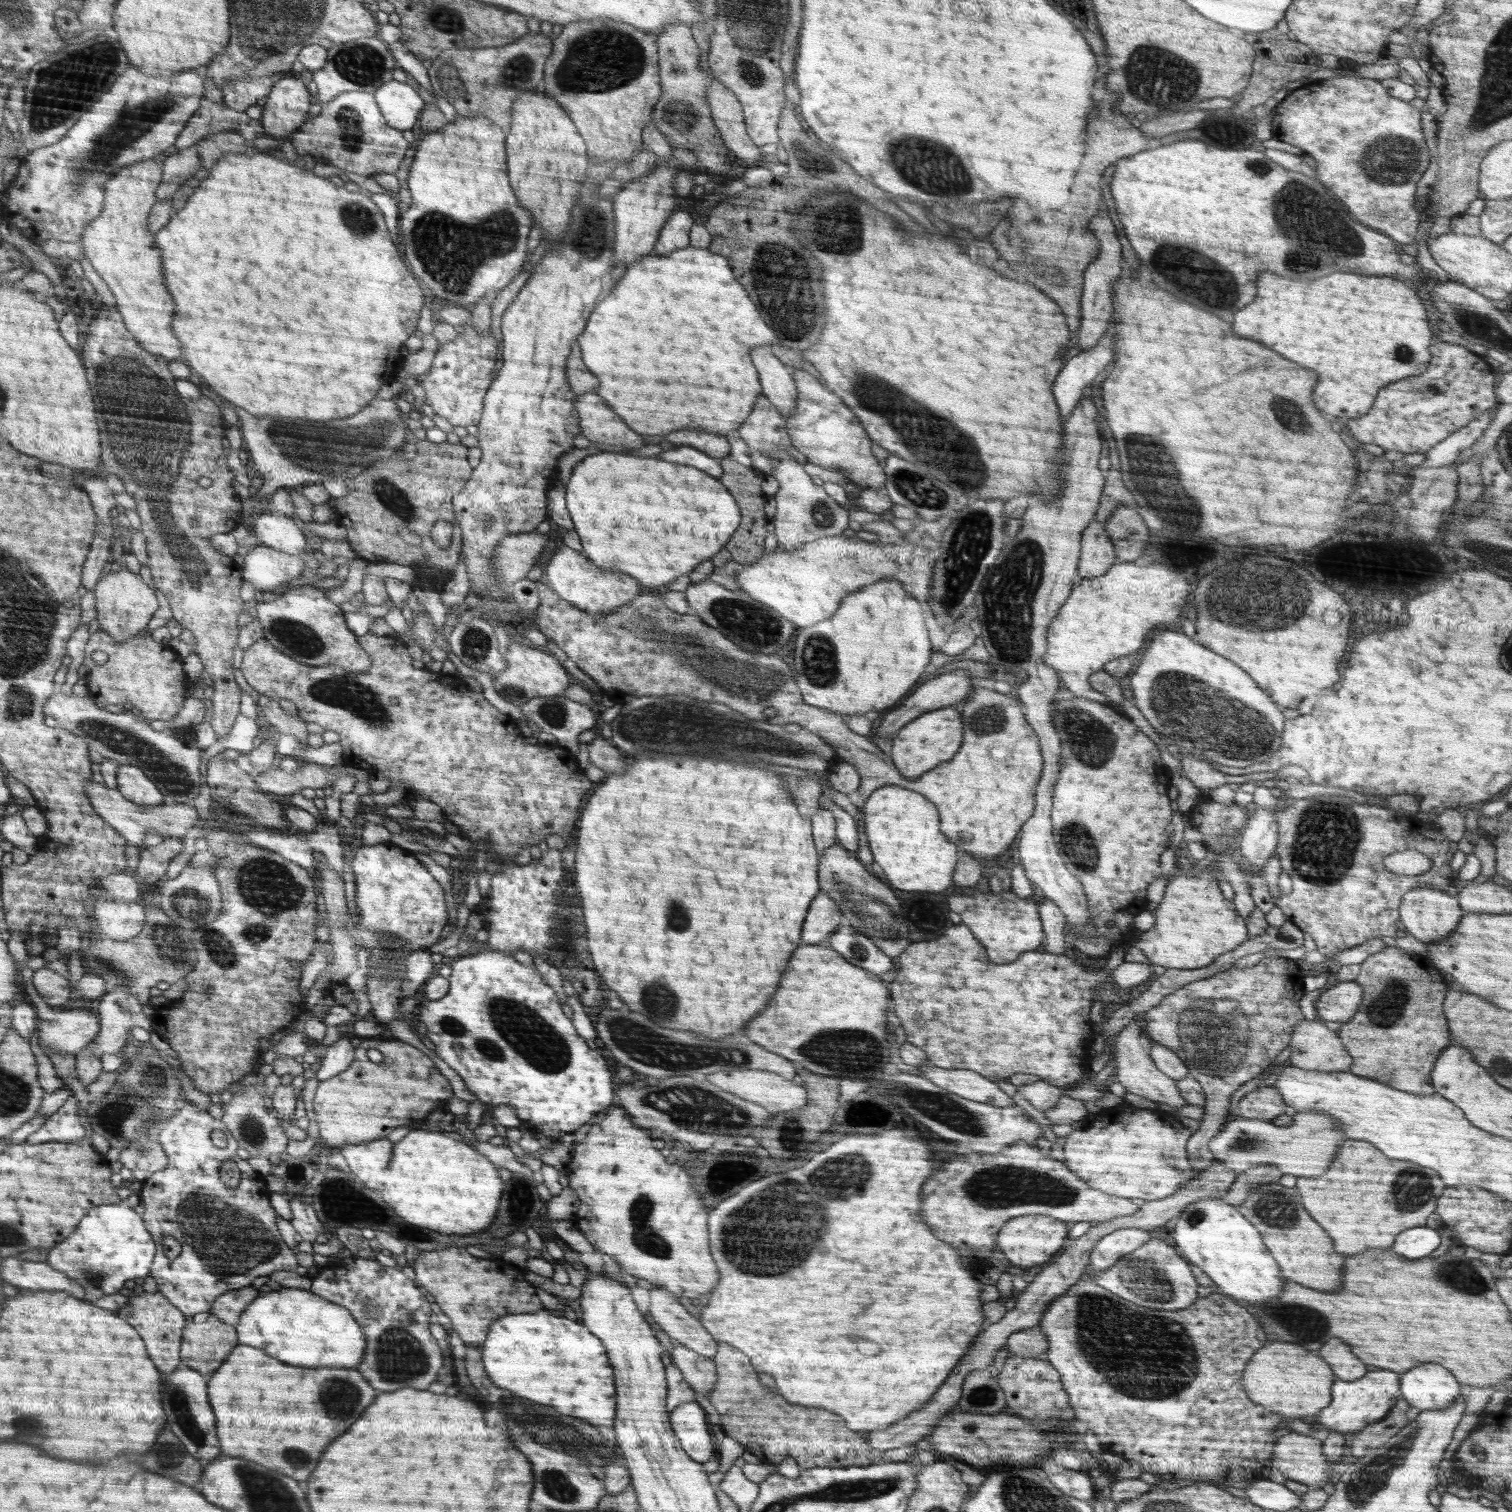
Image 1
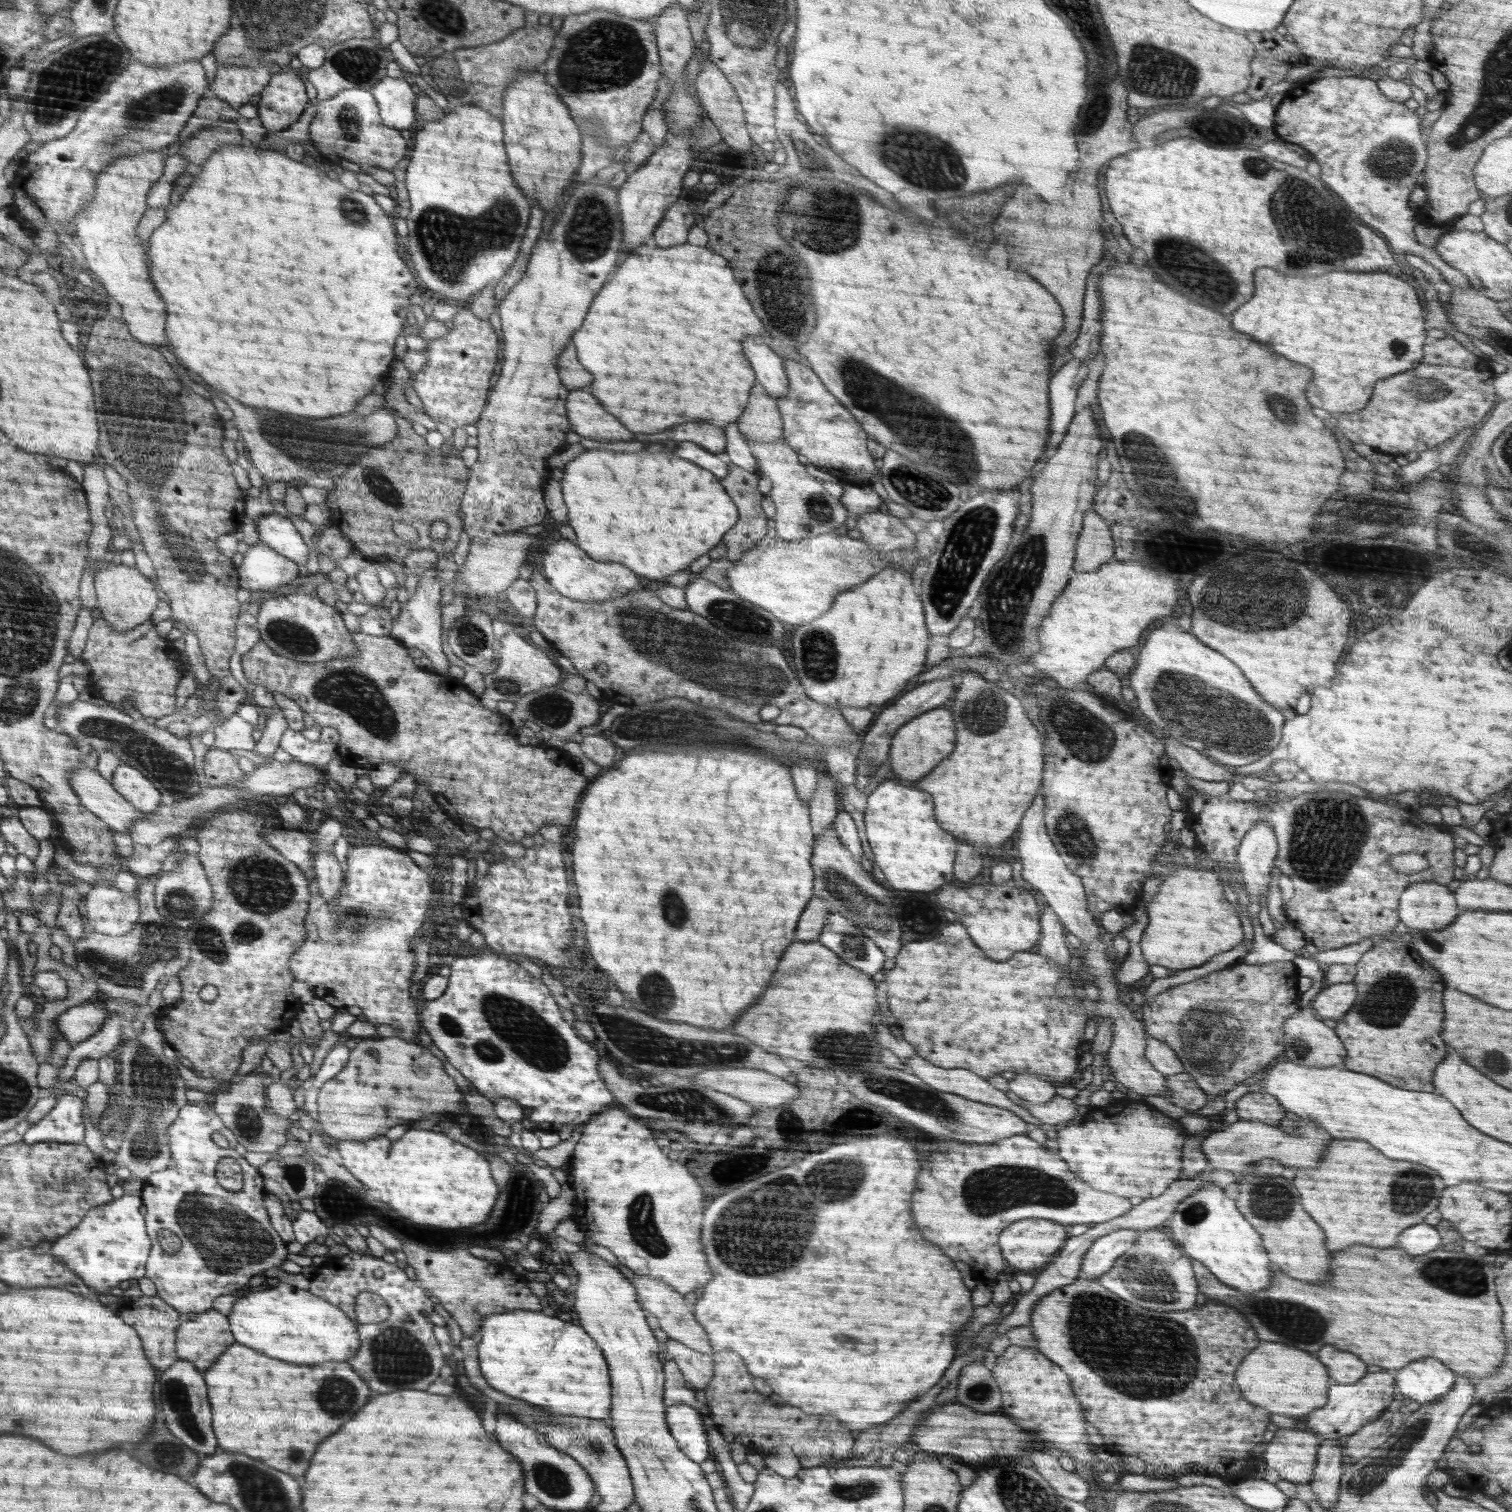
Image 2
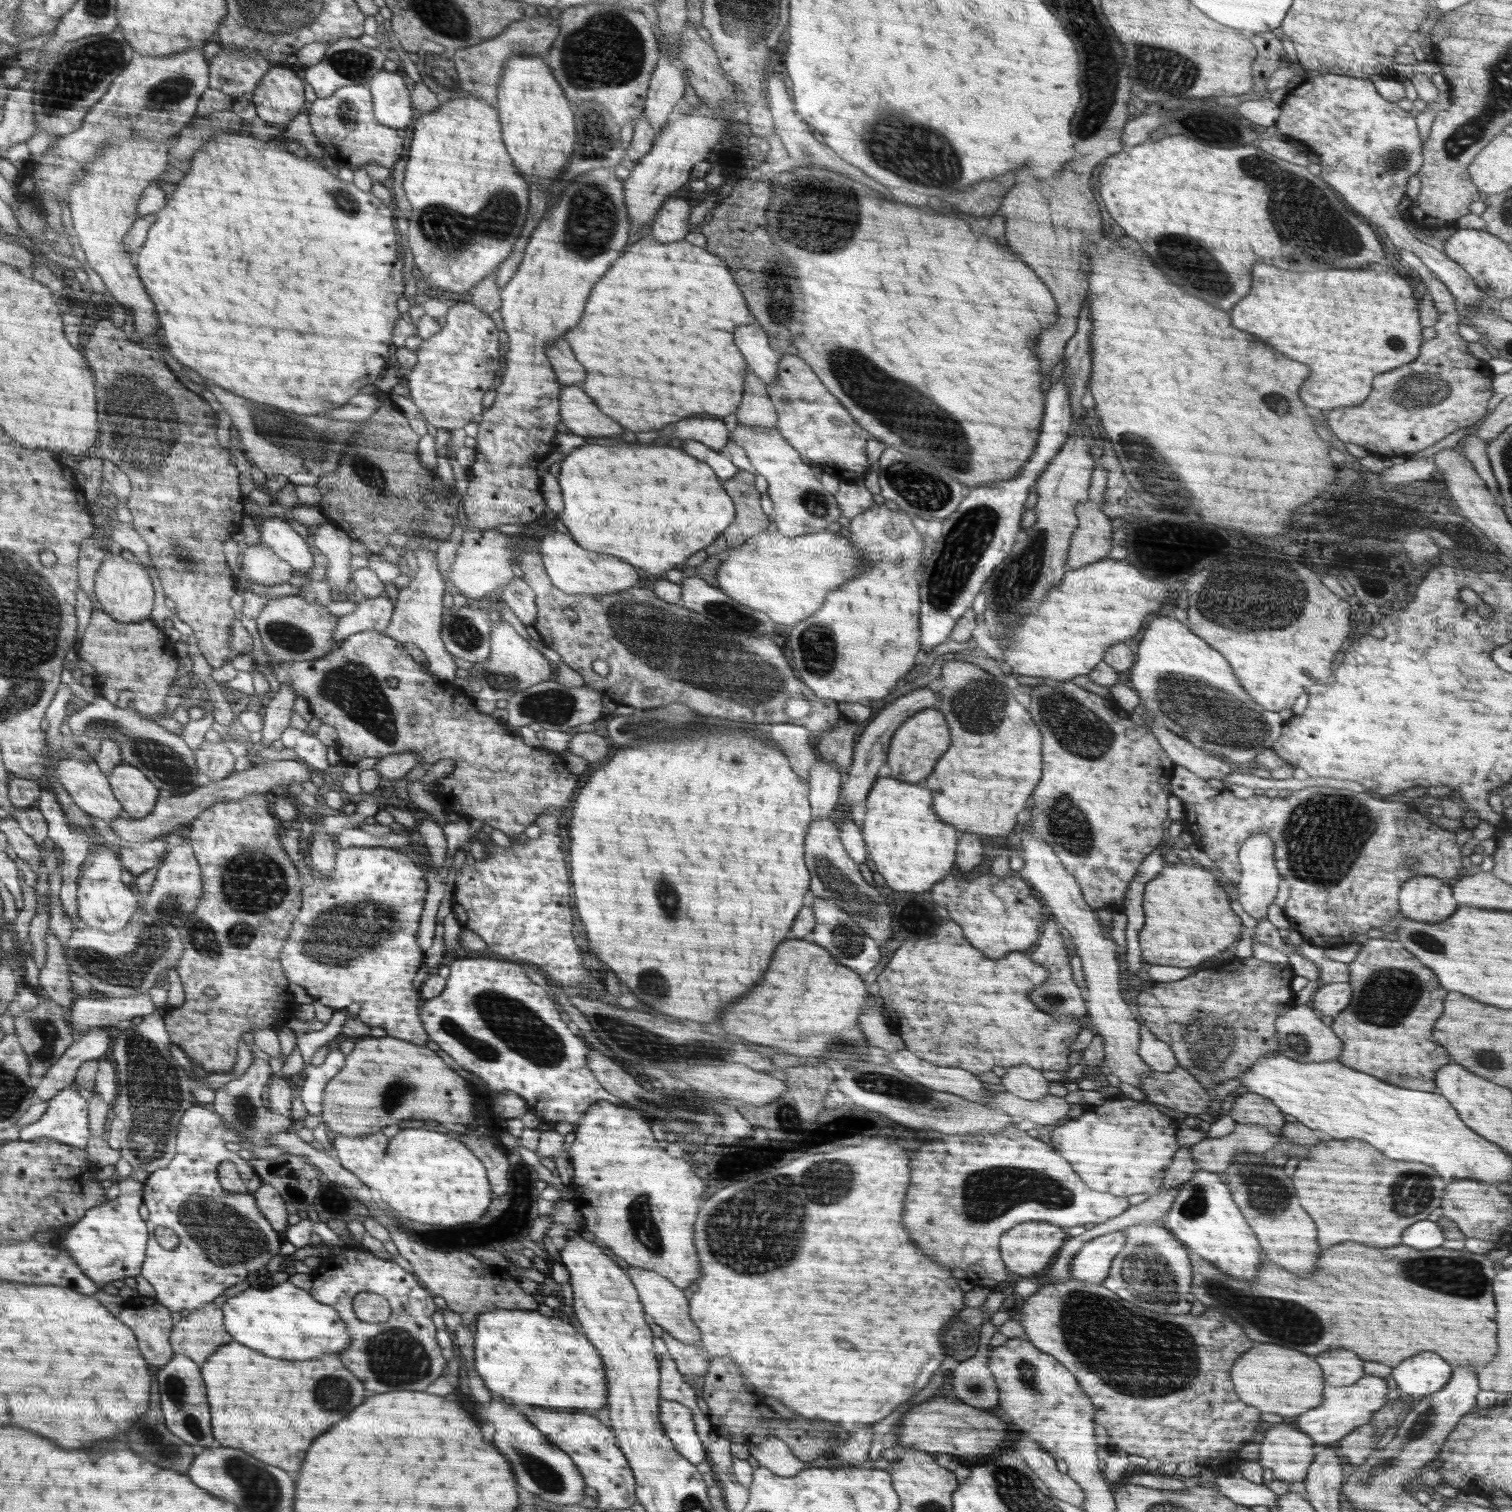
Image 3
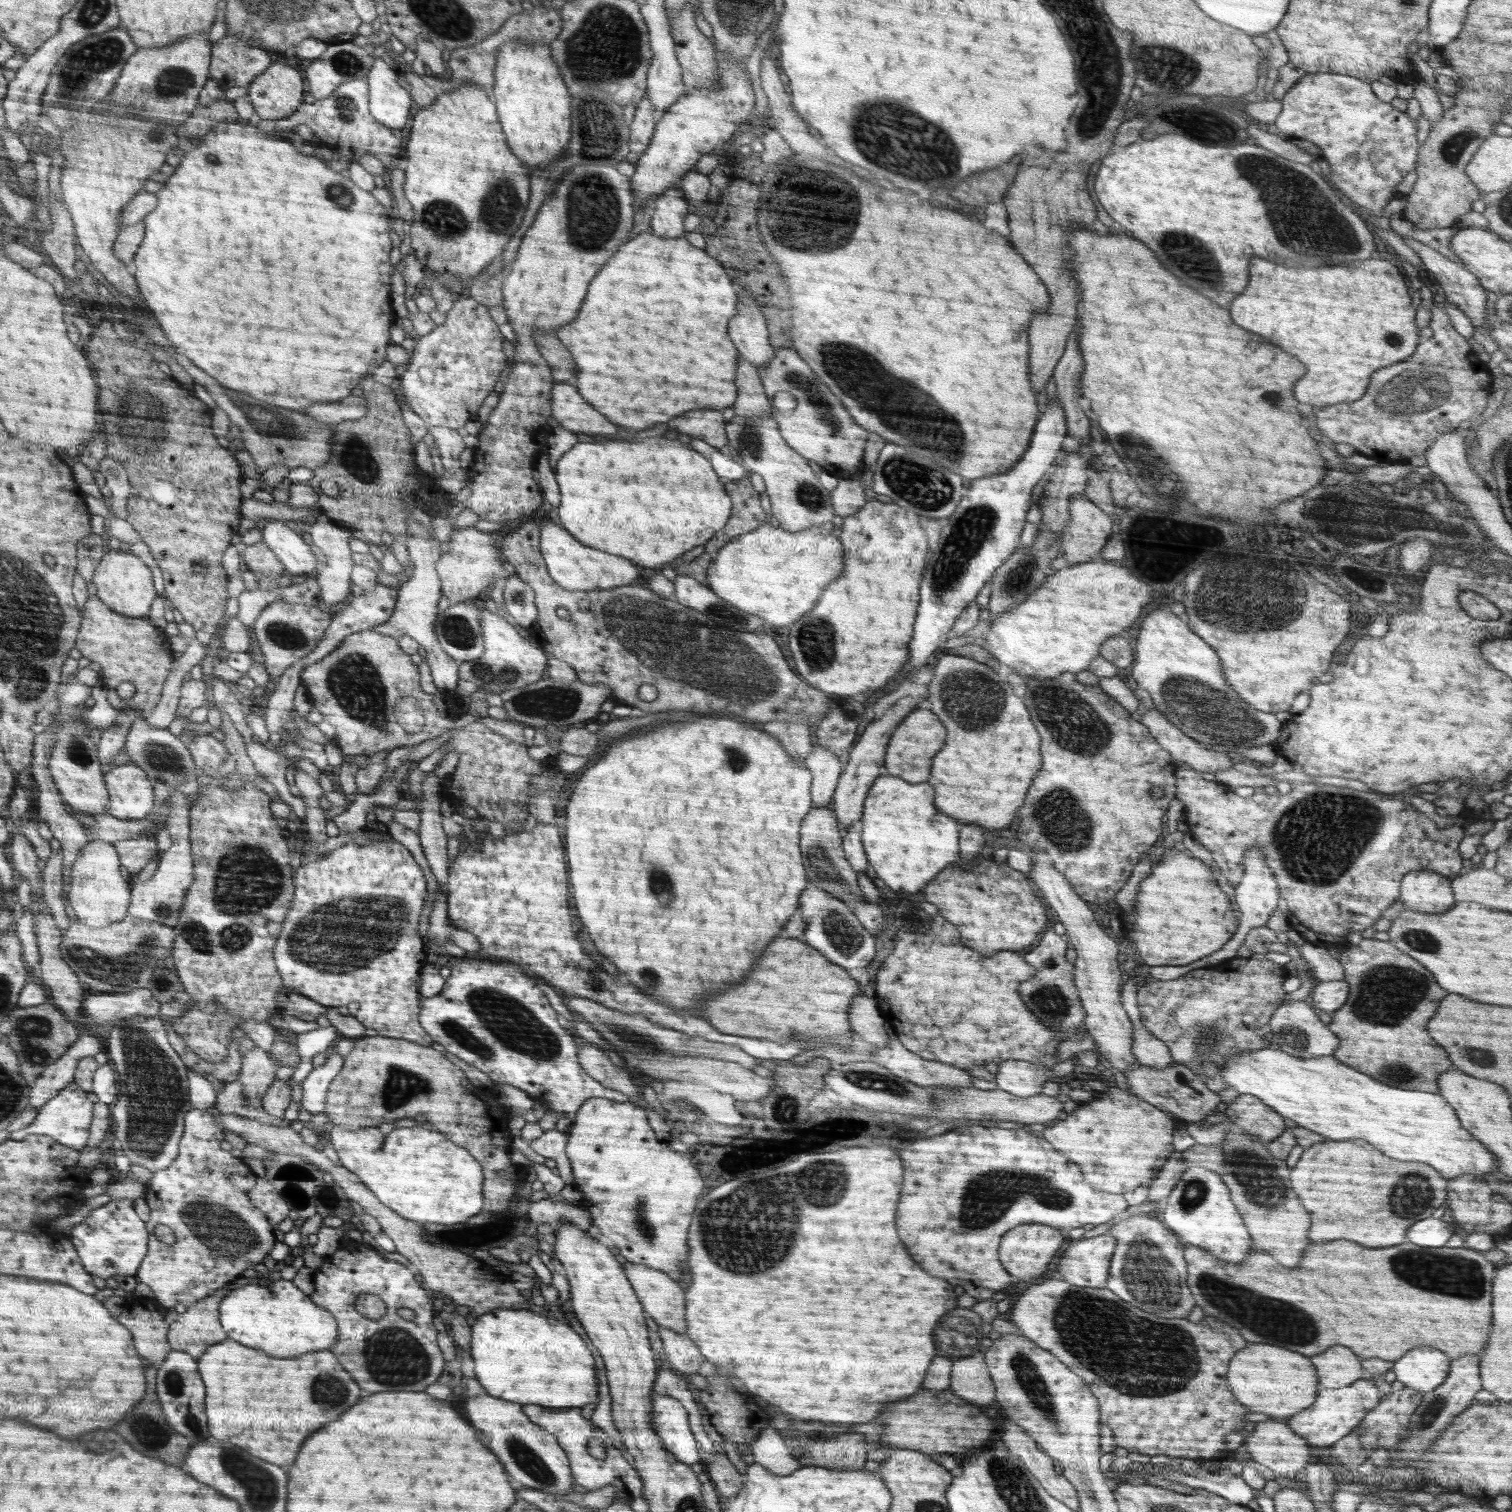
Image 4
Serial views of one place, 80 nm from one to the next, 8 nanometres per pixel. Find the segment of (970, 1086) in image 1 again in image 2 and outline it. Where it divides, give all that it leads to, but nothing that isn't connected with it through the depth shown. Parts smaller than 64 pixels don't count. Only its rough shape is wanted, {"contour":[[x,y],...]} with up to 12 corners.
{"contour":[[920,1054],[906,1070],[936,1090],[997,1108],[1043,1124],[1002,1090],[965,1068],[942,1068]]}

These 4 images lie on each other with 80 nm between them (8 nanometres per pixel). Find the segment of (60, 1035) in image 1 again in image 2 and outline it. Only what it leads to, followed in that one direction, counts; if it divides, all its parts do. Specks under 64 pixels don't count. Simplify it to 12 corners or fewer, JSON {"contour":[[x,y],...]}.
{"contour":[[82,1002],[60,1013],[56,1025],[72,1047],[96,1034],[106,1003]]}

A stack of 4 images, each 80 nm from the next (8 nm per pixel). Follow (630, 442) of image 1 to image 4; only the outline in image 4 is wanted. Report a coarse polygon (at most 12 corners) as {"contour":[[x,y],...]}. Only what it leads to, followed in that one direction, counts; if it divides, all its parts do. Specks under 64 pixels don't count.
{"contour":[[570,384],[554,386],[554,418],[572,432],[616,432]]}

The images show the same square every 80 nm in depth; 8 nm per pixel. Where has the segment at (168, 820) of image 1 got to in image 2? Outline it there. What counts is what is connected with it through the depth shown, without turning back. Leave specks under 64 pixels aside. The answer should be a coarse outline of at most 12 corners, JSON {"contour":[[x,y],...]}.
{"contour":[[82,762],[69,781],[81,805],[127,834],[150,815]]}

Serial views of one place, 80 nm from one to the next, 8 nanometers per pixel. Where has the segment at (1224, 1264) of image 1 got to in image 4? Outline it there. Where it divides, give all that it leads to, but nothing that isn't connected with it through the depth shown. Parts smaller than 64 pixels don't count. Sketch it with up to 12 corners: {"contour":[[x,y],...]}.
{"contour":[[1187,1167],[1160,1220],[1240,1264],[1250,1233],[1217,1172]]}

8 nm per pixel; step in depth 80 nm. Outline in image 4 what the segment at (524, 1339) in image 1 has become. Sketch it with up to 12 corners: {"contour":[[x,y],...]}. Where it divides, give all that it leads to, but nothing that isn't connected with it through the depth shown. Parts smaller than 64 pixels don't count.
{"contour":[[494,1310],[472,1328],[490,1396],[598,1402],[594,1358],[564,1322]]}

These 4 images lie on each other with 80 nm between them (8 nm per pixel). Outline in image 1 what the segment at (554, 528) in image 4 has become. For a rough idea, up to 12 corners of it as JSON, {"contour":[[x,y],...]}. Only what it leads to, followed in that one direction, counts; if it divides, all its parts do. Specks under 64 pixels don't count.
{"contour":[[562,545],[547,585],[578,609],[604,617],[640,594],[624,572]]}

